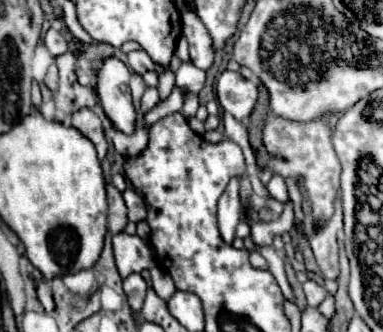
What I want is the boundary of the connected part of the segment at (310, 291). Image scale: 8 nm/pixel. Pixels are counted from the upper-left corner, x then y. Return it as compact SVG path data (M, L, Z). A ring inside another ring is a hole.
M305 281L305 283L303 283L303 291L305 291L305 297L307 297L309 307L319 307L319 303L327 297L325 287L317 285L315 281Z

